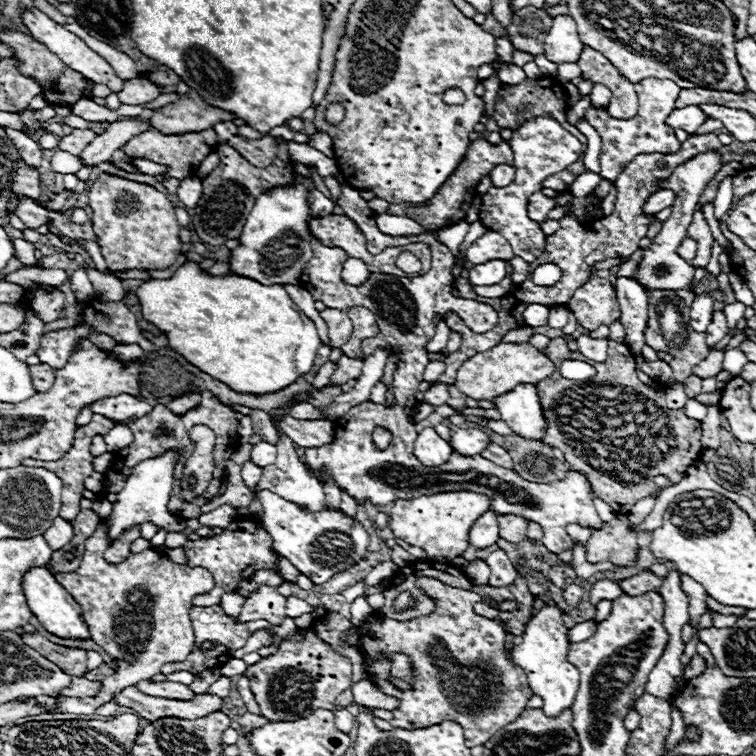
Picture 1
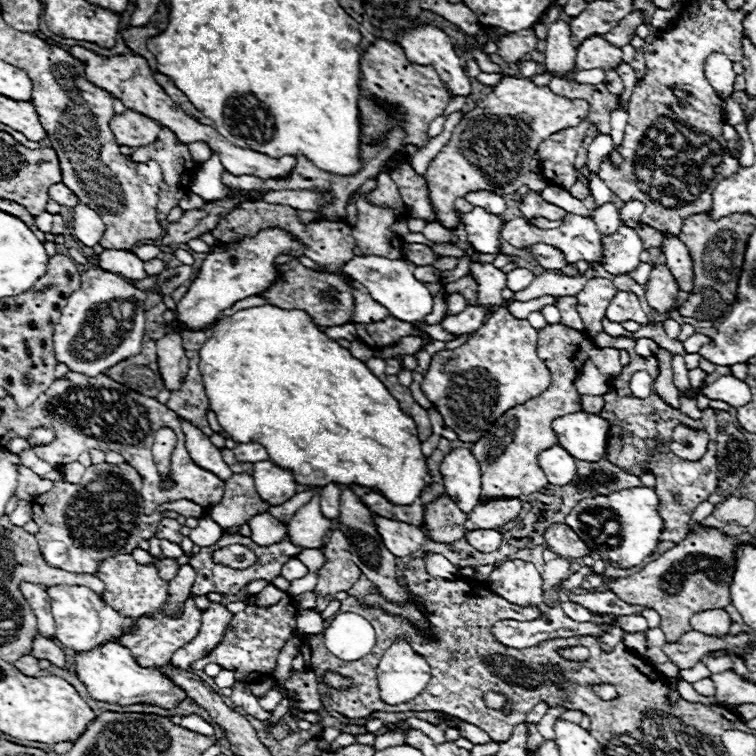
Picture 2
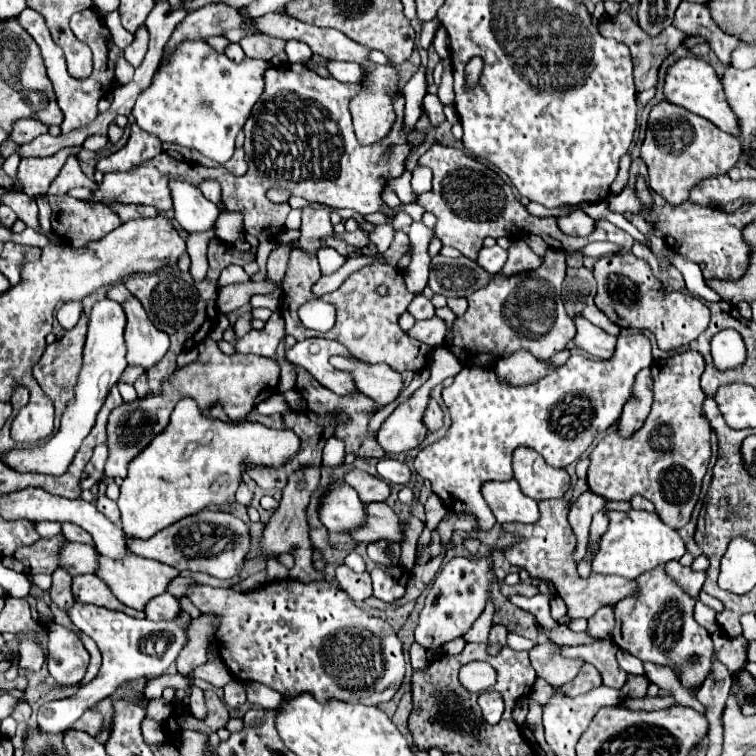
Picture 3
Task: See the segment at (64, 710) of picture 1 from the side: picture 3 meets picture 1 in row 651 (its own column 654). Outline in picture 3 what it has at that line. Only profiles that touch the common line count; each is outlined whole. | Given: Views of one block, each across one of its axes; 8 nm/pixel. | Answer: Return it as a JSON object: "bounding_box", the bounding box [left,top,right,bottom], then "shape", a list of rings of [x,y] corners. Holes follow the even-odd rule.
{"bounding_box":[640,102,740,204],"shape":[[[658,102],[652,106],[646,136],[640,148],[640,158],[648,166],[650,188],[668,204],[682,204],[688,200],[690,192],[702,184],[702,180],[728,174],[740,156],[740,140],[728,132],[718,130],[718,126],[710,120],[700,118],[670,102]]]}

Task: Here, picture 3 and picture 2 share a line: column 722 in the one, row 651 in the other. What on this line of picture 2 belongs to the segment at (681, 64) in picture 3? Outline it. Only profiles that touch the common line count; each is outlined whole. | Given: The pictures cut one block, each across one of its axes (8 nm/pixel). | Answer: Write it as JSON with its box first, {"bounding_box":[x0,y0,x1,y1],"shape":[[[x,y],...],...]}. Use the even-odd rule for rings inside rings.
{"bounding_box":[74,642,188,708],"shape":[[[108,642],[88,654],[76,654],[74,668],[90,696],[108,704],[154,704],[162,708],[176,708],[184,698],[188,698],[188,694],[170,678],[166,678],[160,668],[142,668],[130,650],[116,642]]]}

